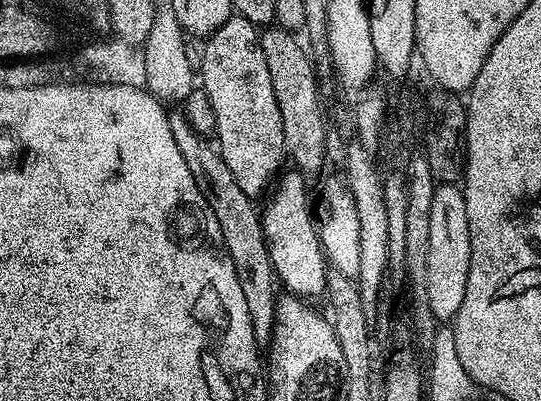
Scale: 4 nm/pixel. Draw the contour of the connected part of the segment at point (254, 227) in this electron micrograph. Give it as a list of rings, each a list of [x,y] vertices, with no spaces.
[[[170,110],[169,124],[175,137],[175,145],[179,145],[179,153],[183,153],[183,161],[187,161],[187,169],[191,169],[195,185],[199,185],[199,193],[203,193],[207,205],[211,205],[211,213],[215,213],[215,221],[219,221],[227,253],[231,257],[231,265],[235,265],[235,277],[239,277],[243,298],[247,300],[247,317],[251,317],[251,329],[255,333],[258,348],[268,348],[269,342],[273,340],[279,280],[273,273],[265,234],[261,228],[258,204],[249,199],[243,189],[239,189],[235,176],[231,174],[231,169],[227,169],[227,161],[223,161],[216,142],[199,134],[186,119],[184,110]]]

